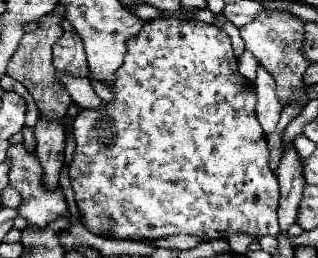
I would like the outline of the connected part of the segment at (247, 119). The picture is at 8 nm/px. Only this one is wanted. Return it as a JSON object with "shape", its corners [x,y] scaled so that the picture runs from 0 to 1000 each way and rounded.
{"shape":[[[557,66],[531,74],[487,74],[450,97],[443,128],[406,151],[393,244],[368,275],[362,337],[349,360],[362,368],[355,399],[336,399],[330,422],[318,430],[286,430],[261,422],[230,469],[230,523],[242,547],[236,570],[236,609],[217,647],[217,694],[236,740],[236,779],[255,818],[261,872],[292,895],[349,895],[355,926],[412,926],[412,934],[443,934],[443,926],[494,926],[513,911],[550,911],[550,903],[582,903],[582,911],[613,911],[645,934],[676,934],[676,926],[708,926],[745,903],[770,911],[877,911],[877,872],[871,872],[871,802],[877,802],[877,717],[865,678],[852,671],[840,616],[840,554],[833,554],[833,516],[802,453],[802,353],[796,322],[770,306],[745,275],[745,229],[726,190],[726,151],[720,136],[689,112],[682,97],[657,97],[638,81],[575,81]]]}

